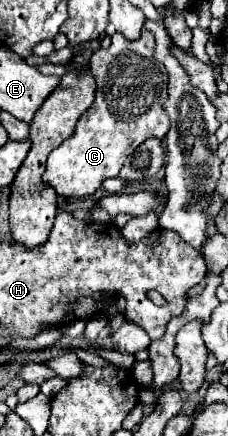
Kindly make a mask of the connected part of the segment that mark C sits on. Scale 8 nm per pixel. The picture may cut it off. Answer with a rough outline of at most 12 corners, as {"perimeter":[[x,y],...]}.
{"perimeter":[[112,35],[96,99],[48,157],[44,183],[84,199],[170,129],[154,37]]}

